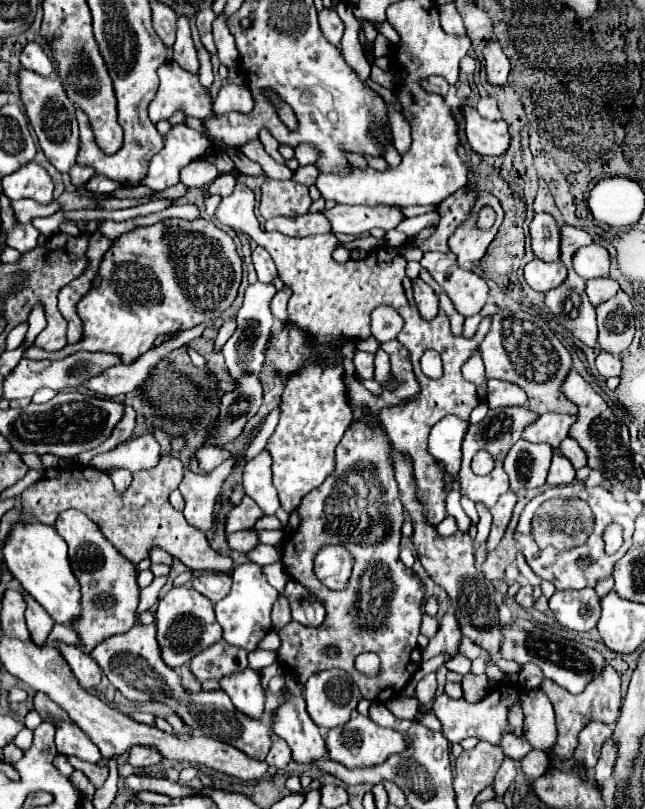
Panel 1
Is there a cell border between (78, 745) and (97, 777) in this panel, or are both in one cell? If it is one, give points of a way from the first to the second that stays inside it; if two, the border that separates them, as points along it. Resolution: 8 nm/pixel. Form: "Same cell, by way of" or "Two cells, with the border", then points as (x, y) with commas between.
Two cells, with the border (68, 757), (76, 756), (81, 760), (86, 760), (87, 762), (92, 763), (100, 763), (100, 761), (102, 761)

